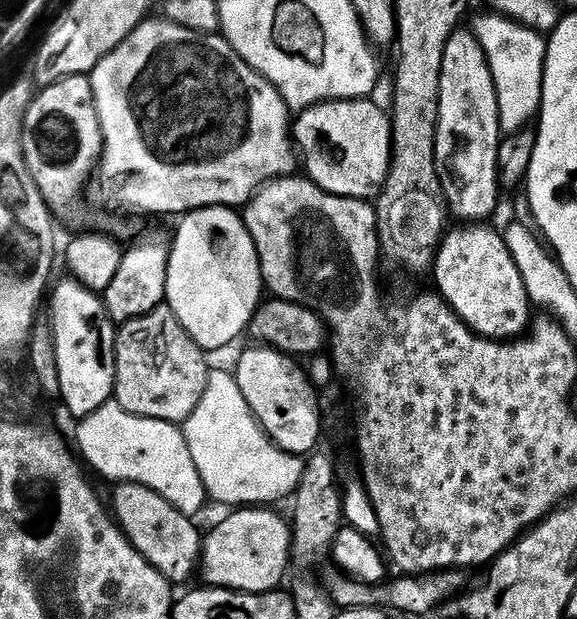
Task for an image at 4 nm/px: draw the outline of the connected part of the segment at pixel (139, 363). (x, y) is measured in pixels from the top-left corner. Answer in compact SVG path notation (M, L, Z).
M161 305L138 317L127 319L126 322L119 324L116 333L116 380L112 386L114 402L135 415L179 424L187 419L194 405L198 405L202 389L206 389L210 364L204 358L206 358L204 348L192 340L186 329L182 329L178 317L174 317L168 306Z

